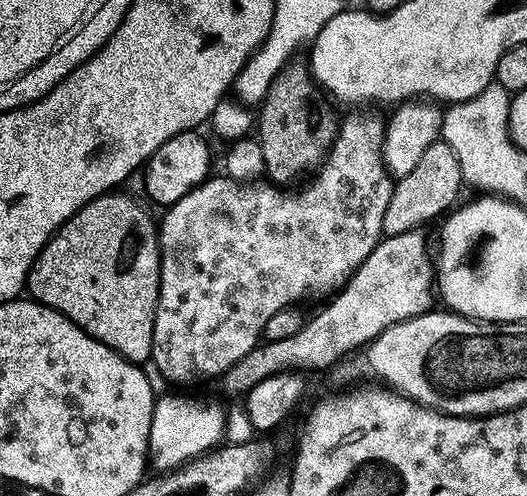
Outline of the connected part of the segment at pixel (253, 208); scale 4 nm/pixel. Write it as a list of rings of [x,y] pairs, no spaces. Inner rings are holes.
[[[352,111],[348,118],[339,122],[334,143],[328,149],[328,156],[320,166],[311,174],[309,183],[305,189],[297,193],[288,187],[281,187],[275,183],[260,185],[262,183],[245,183],[236,181],[227,175],[213,176],[204,181],[190,195],[178,199],[178,203],[167,206],[163,210],[164,218],[158,221],[160,234],[160,294],[158,295],[158,307],[154,319],[154,339],[152,340],[151,364],[156,364],[156,369],[168,381],[177,381],[180,385],[192,385],[203,377],[216,377],[227,374],[238,359],[242,359],[248,352],[261,344],[266,322],[270,315],[278,315],[278,311],[295,306],[296,301],[308,297],[311,293],[335,294],[344,286],[345,281],[352,278],[352,273],[374,251],[374,247],[384,236],[384,220],[386,219],[386,207],[390,207],[390,195],[394,186],[394,178],[384,165],[383,139],[385,131],[385,118],[380,118],[372,111]]]

